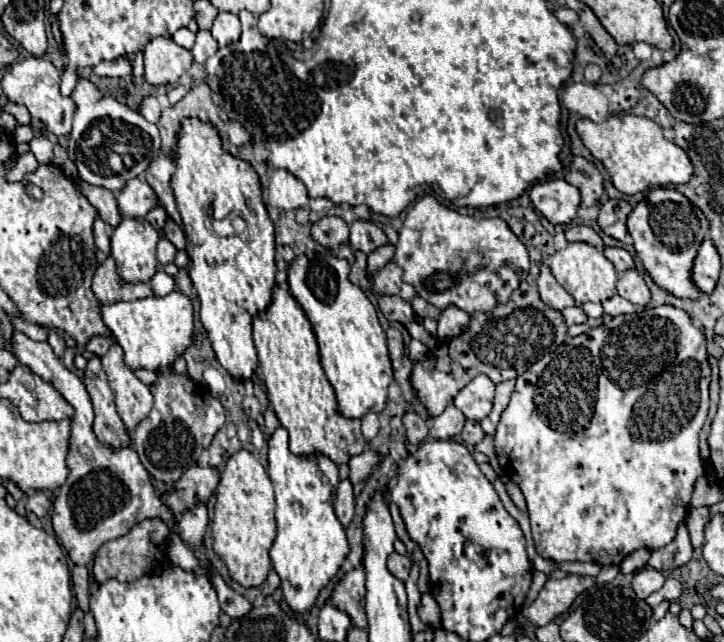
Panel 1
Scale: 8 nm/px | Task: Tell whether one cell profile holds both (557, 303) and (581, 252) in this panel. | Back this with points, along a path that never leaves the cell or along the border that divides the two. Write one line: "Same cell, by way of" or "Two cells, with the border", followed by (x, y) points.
Two cells, with the border (547, 262), (557, 283), (575, 300), (575, 306)

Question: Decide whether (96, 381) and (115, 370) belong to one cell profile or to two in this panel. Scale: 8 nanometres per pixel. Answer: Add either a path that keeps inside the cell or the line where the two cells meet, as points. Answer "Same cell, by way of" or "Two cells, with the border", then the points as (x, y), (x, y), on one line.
Two cells, with the border (101, 358), (103, 371), (107, 376), (110, 388), (115, 394), (117, 413), (125, 424), (127, 431), (129, 431), (130, 436), (132, 436)

